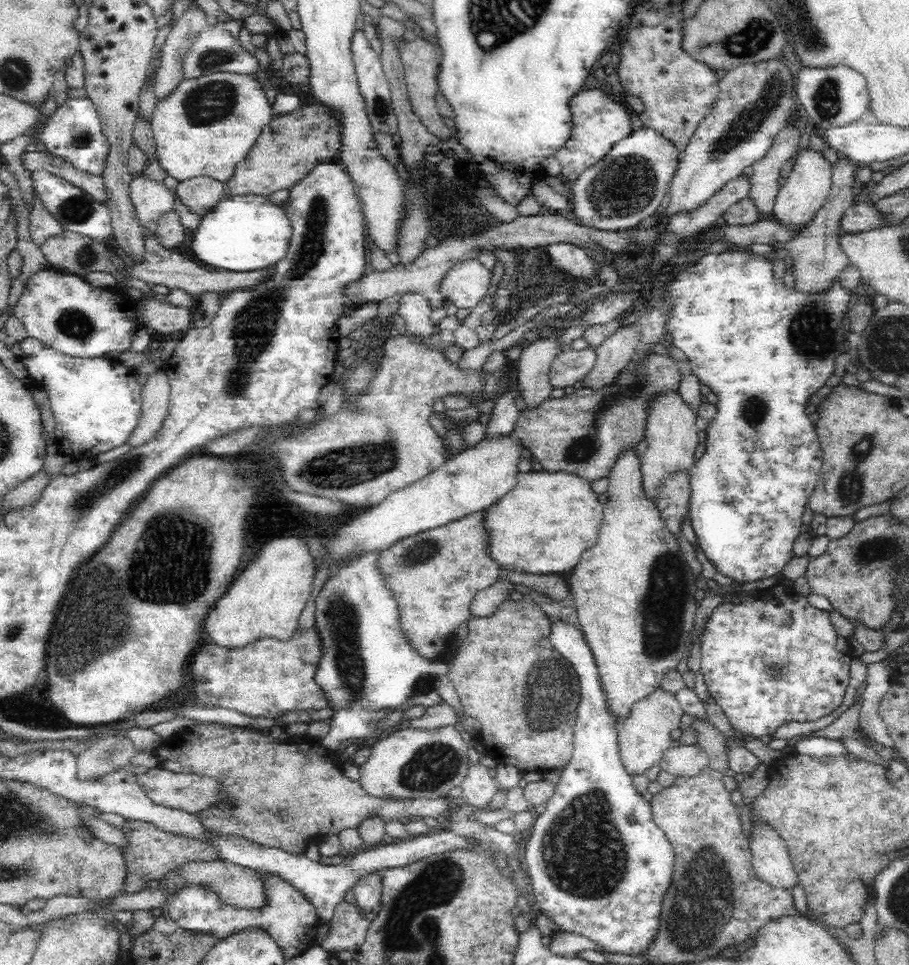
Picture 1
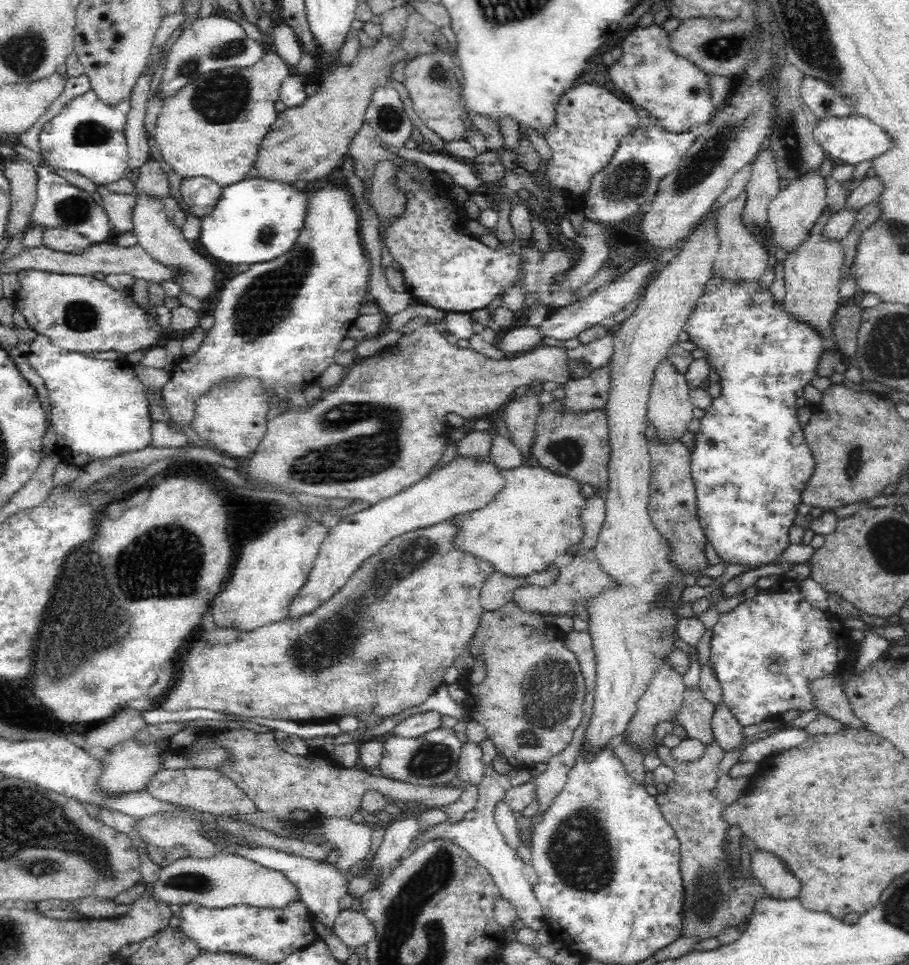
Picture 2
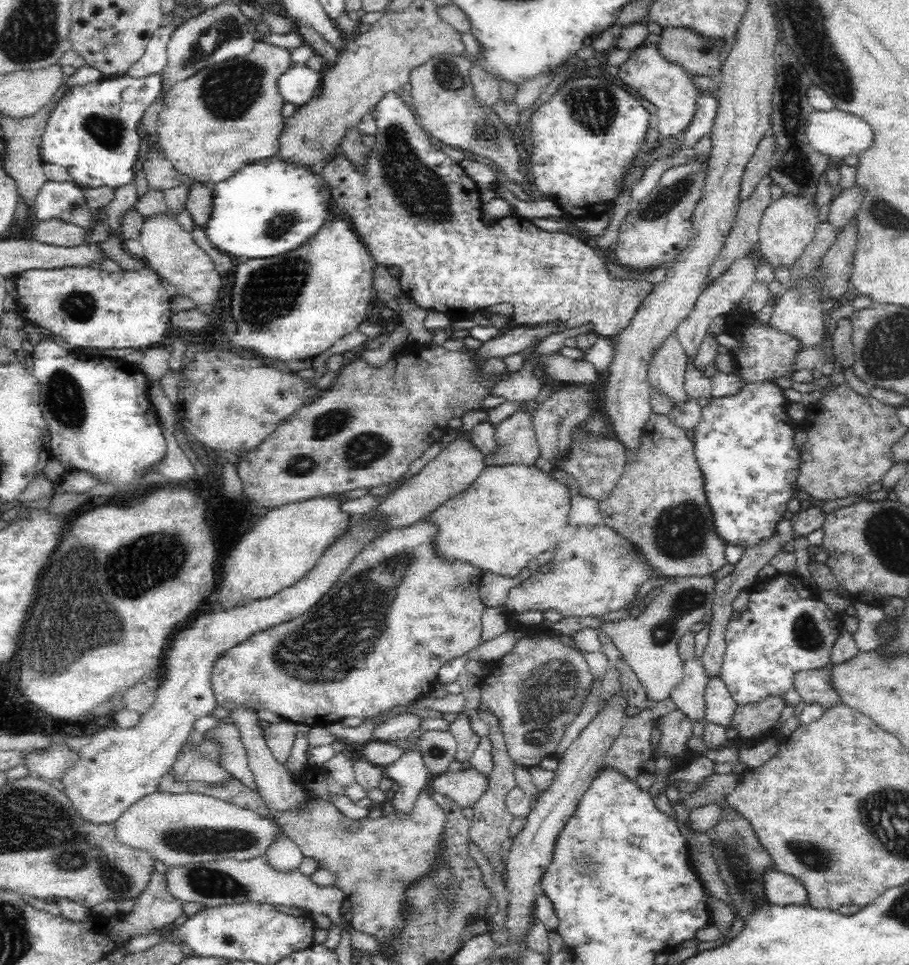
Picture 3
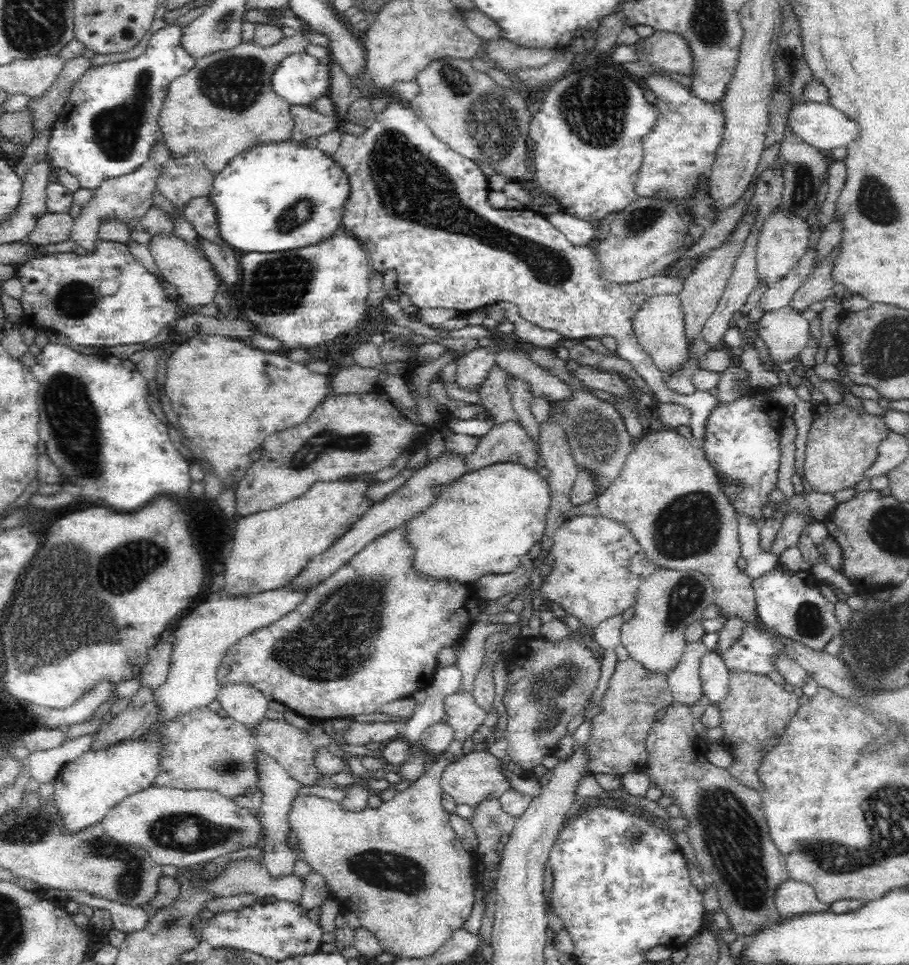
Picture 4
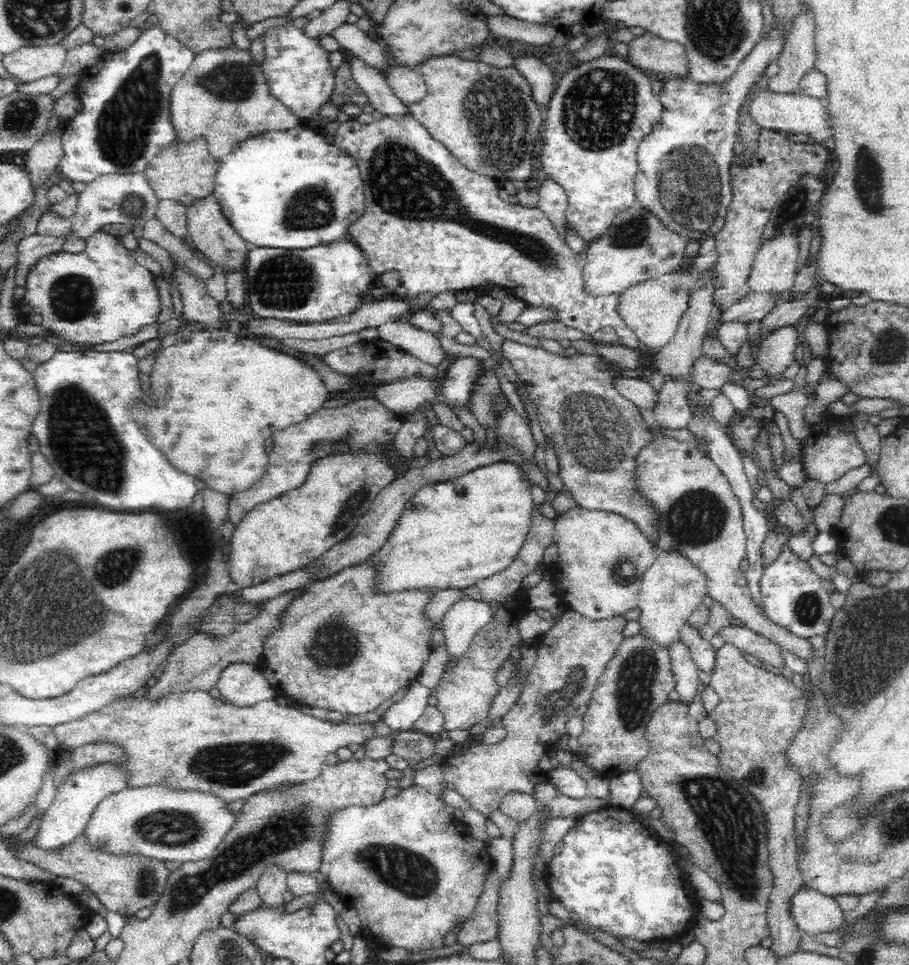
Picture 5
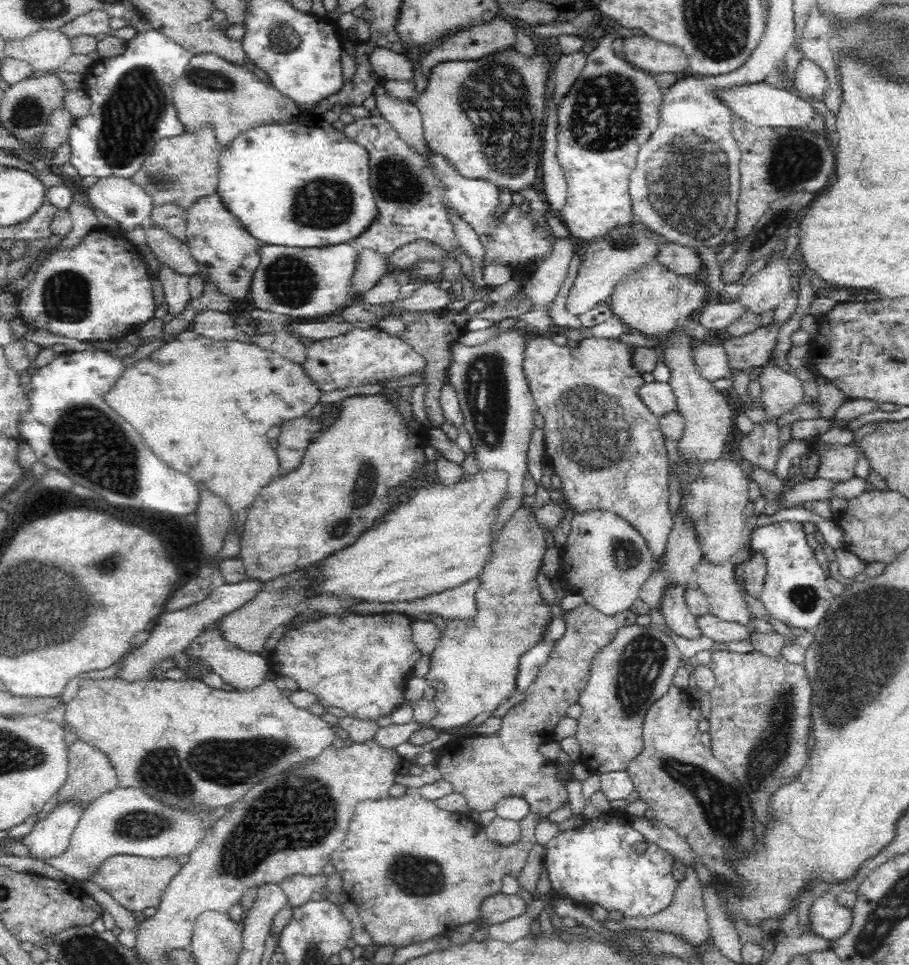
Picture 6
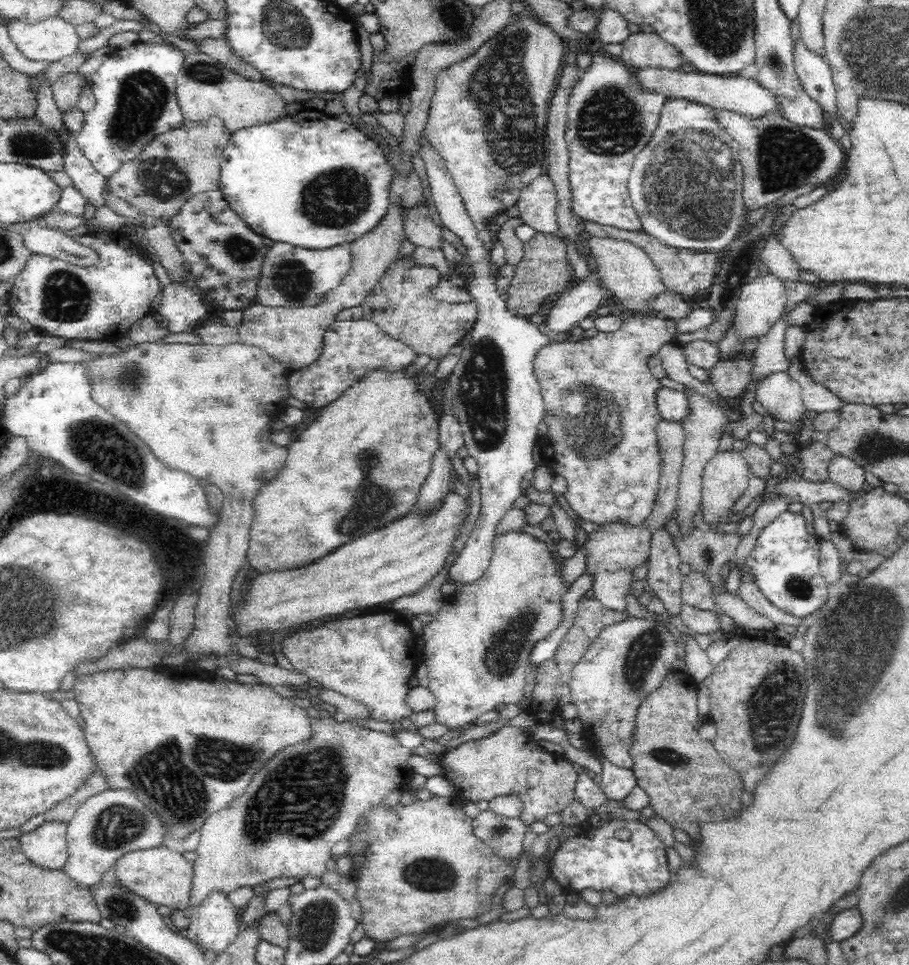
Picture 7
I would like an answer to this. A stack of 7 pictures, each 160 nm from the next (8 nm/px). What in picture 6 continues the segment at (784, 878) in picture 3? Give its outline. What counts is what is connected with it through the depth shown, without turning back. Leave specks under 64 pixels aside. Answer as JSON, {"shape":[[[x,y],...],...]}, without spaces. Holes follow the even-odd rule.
{"shape":[[[828,892],[820,894],[810,908],[812,929],[824,940],[835,941],[842,938],[852,926],[853,912],[834,901]]]}

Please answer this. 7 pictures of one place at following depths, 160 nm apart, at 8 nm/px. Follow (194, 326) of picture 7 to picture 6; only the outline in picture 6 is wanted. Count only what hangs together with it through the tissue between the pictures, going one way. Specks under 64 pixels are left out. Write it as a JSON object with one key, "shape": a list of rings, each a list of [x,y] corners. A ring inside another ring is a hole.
{"shape":[[[160,263],[159,280],[162,283],[165,294],[163,308],[168,310],[167,314],[172,314],[172,316],[182,314],[184,308],[186,308],[186,304],[192,298],[192,294],[190,294],[190,290],[188,289],[190,277],[174,272]]]}

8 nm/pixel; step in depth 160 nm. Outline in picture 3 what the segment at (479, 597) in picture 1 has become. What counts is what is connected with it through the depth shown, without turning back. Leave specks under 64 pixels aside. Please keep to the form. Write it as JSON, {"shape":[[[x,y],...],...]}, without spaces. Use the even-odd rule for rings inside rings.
{"shape":[[[528,568],[523,569],[515,577],[505,577],[484,571],[479,584],[481,602],[486,608],[498,608],[506,605],[511,588],[522,584],[530,575],[531,572]]]}

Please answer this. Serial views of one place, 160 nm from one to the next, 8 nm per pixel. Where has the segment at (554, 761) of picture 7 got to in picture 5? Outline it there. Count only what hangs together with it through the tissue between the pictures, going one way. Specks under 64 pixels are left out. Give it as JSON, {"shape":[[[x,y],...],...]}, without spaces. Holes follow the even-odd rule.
{"shape":[[[567,610],[558,624],[544,634],[544,638],[530,641],[536,649],[536,662],[526,674],[516,704],[502,718],[506,739],[496,746],[482,744],[468,749],[459,757],[444,759],[441,767],[447,788],[461,794],[472,808],[486,816],[499,808],[506,794],[533,794],[534,784],[547,782],[546,771],[540,770],[538,776],[538,762],[567,734],[566,723],[576,716],[578,708],[589,704],[608,662],[622,643],[626,624],[622,615],[612,620],[596,621]]]}

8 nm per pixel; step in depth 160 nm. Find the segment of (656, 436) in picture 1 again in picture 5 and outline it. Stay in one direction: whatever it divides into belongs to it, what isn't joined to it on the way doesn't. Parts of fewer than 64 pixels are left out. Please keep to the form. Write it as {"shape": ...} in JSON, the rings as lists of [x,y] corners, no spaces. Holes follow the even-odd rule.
{"shape":[[[710,268],[710,270],[706,270],[704,273],[697,273],[694,275],[681,274],[678,271],[666,273],[665,275],[654,277],[653,279],[648,279],[628,287],[619,296],[618,314],[632,329],[632,332],[634,332],[636,338],[638,338],[641,343],[645,344],[648,348],[652,348],[652,350],[659,351],[661,348],[664,348],[675,335],[682,315],[689,307],[689,295],[692,294],[693,291],[696,291],[697,288],[702,287],[702,284],[705,283],[705,279],[708,278],[709,272],[712,270],[713,268]]]}

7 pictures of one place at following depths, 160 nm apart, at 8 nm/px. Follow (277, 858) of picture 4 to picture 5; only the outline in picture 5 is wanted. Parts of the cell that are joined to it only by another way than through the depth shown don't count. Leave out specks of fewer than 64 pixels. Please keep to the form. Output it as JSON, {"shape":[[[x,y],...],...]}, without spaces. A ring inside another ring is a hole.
{"shape":[[[272,864],[266,868],[257,883],[257,891],[264,907],[284,905],[284,893],[287,888],[287,877],[282,867]]]}

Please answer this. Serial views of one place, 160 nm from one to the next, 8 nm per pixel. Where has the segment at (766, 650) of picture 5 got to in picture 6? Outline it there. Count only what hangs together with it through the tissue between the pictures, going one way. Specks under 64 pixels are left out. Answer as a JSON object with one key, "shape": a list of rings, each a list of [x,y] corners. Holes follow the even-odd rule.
{"shape":[[[714,614],[697,616],[696,627],[702,633],[702,637],[705,636],[718,643],[750,641],[751,634],[744,626],[736,622],[725,622]]]}

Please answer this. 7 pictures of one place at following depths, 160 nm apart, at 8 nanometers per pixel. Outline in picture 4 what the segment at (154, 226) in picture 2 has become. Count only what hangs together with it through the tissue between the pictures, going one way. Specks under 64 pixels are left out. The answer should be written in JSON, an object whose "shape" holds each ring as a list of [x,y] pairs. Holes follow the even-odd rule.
{"shape":[[[154,234],[154,236],[150,236],[147,247],[158,267],[160,280],[176,286],[184,304],[189,307],[214,303],[216,293],[224,288],[224,284],[219,280],[202,250],[174,234]]]}

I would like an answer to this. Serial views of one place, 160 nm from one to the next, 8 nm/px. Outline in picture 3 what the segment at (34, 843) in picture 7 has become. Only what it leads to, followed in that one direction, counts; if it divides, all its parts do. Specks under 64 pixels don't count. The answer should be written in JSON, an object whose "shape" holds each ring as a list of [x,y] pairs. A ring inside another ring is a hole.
{"shape":[[[373,511],[352,515],[346,532],[325,548],[317,563],[297,583],[266,600],[198,616],[176,634],[168,650],[165,669],[168,674],[163,674],[164,682],[157,684],[154,704],[133,728],[114,730],[114,725],[108,723],[108,730],[103,728],[92,735],[90,744],[79,751],[79,761],[58,782],[79,816],[94,824],[113,823],[143,796],[156,792],[160,779],[171,770],[181,747],[191,738],[192,724],[217,707],[210,680],[214,664],[223,652],[250,639],[256,632],[308,612],[330,591],[366,545],[392,529],[381,514]]]}

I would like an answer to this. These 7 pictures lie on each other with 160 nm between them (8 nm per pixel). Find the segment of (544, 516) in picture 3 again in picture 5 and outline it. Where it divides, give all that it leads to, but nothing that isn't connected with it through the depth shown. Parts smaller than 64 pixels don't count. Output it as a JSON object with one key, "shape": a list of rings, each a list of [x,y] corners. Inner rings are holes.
{"shape":[[[506,461],[476,468],[446,482],[424,486],[407,502],[396,528],[382,548],[366,561],[371,563],[371,570],[376,574],[372,591],[396,593],[426,588],[436,588],[438,591],[462,590],[508,568],[531,527],[531,513],[536,510],[532,497],[533,486],[524,471]]]}

